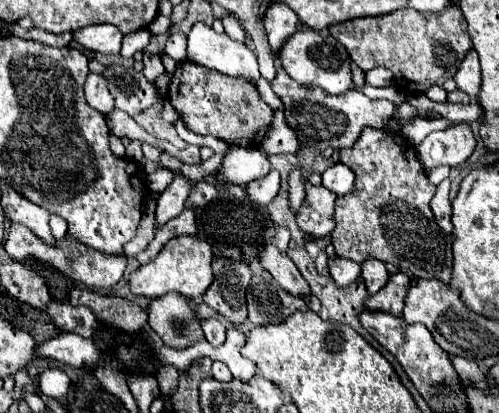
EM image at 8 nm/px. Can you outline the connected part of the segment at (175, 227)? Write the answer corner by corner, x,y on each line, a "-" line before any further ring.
185,209
181,215
173,217
171,221
167,221
163,227
157,227
155,231
155,239
147,245
147,249
143,253
137,255
139,263
145,265
149,263
151,259
155,259
157,251
173,237
179,237
179,235
195,235
197,233
197,225
195,225
195,215
193,215
193,209

